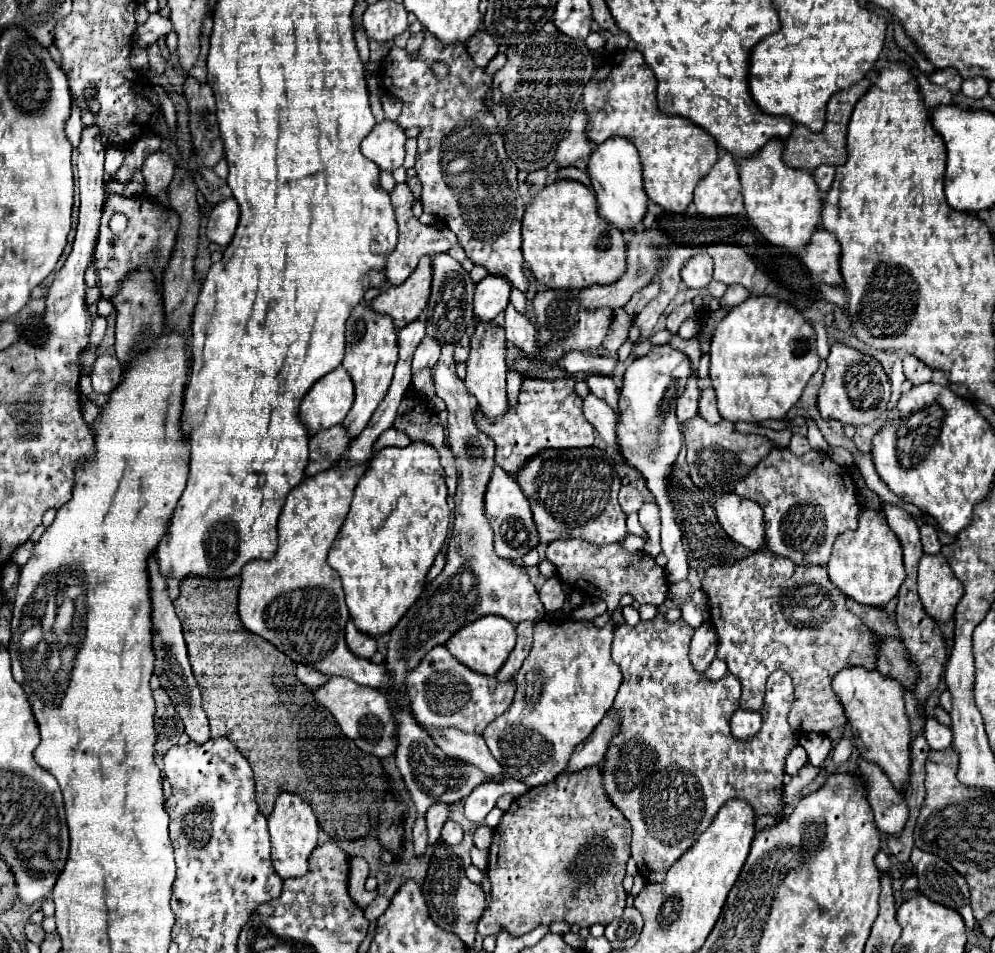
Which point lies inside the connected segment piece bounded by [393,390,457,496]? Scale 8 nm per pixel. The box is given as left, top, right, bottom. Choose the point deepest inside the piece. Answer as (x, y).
(416, 418)

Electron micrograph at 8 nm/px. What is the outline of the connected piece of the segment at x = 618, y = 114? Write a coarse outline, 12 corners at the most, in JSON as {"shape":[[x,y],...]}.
{"shape":[[639,50],[595,70],[589,140],[623,136],[647,196],[685,212],[719,158],[711,134],[657,106]]}

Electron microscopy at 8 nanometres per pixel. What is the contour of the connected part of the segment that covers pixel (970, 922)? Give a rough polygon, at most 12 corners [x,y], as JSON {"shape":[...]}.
{"shape":[[913,848],[921,894],[973,932],[969,888],[939,856]]}

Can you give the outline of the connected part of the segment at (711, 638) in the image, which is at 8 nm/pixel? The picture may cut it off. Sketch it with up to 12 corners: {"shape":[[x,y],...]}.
{"shape":[[703,622],[693,638],[689,658],[705,672],[716,657],[717,634]]}

